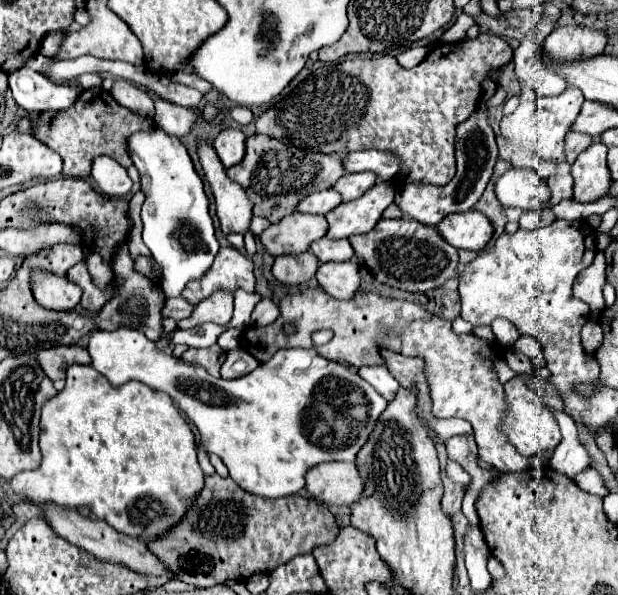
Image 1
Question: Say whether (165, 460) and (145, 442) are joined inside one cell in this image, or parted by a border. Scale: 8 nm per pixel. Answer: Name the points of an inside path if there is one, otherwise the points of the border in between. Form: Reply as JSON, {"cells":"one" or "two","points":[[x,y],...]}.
{"cells":"one","points":[[156,449]]}

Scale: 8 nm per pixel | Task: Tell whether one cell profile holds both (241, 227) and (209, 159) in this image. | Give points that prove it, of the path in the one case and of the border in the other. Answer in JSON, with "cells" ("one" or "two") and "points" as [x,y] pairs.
{"cells":"one","points":[[222,192]]}

